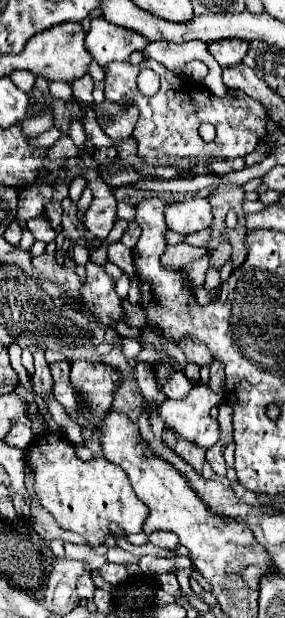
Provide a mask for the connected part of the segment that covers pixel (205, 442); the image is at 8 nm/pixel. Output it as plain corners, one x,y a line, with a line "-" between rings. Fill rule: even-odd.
204,384
192,388
180,400
164,400
158,408
164,424
182,438
198,446
214,446
220,440
218,420
210,416
210,408
222,402
222,394
214,394

